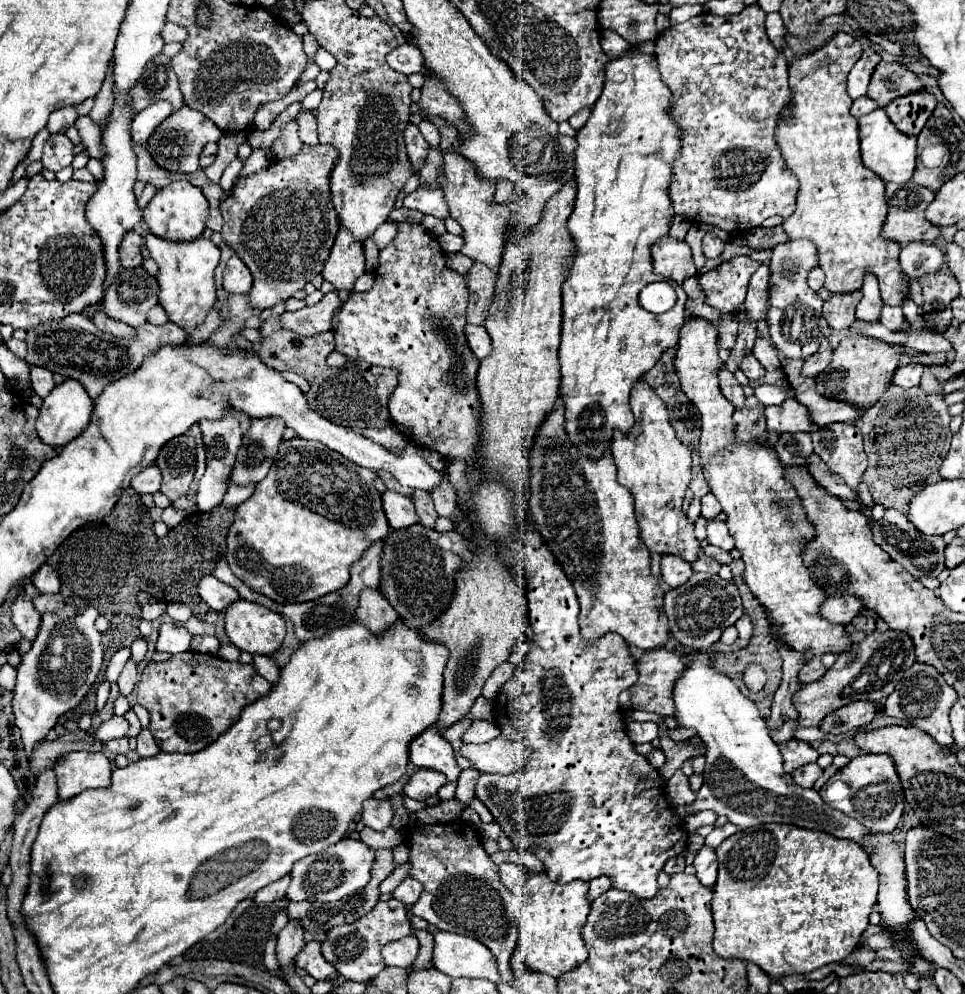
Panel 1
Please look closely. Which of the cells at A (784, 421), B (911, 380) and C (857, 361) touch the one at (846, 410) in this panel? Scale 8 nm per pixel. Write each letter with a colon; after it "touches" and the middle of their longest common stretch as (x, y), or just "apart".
A: touches (807, 412)
B: apart
C: touches (839, 400)

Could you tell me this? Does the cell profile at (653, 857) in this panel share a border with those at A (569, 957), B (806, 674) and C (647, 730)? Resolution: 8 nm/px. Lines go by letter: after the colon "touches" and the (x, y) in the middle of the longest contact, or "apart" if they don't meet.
A: touches (564, 883)
B: apart
C: touches (627, 734)

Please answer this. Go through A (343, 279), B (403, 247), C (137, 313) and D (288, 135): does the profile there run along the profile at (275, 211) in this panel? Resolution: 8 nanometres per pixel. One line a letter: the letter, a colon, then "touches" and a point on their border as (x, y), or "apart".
A: touches (331, 249)
B: apart
C: apart
D: touches (290, 158)

